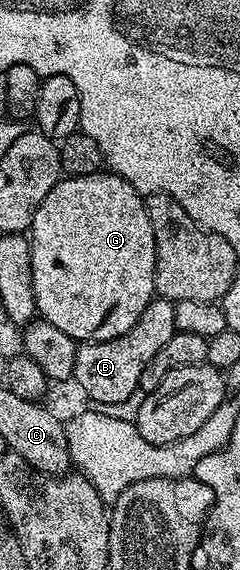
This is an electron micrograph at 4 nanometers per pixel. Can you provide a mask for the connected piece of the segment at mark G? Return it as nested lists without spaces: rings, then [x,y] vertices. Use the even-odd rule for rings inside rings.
[[[111,171],[60,179],[38,207],[30,230],[36,312],[78,343],[126,335],[156,296],[156,244],[144,197]]]

